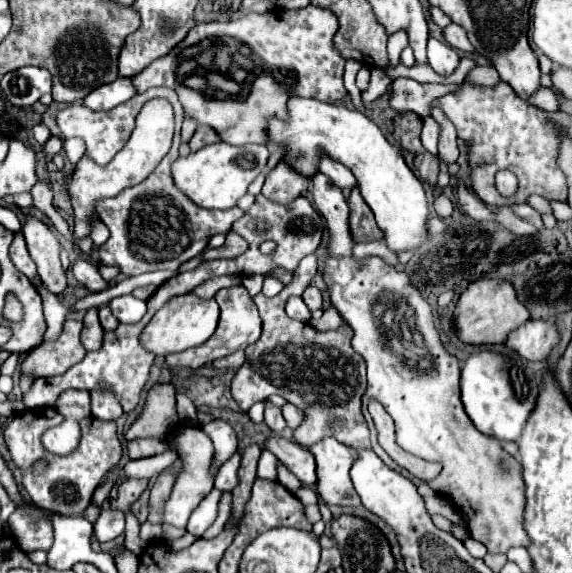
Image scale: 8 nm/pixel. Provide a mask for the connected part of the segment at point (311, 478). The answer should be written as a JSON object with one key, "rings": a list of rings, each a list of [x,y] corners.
{"rings":[[[273,435],[265,441],[265,449],[271,451],[301,481],[301,485],[315,485],[315,459],[307,447]]]}

